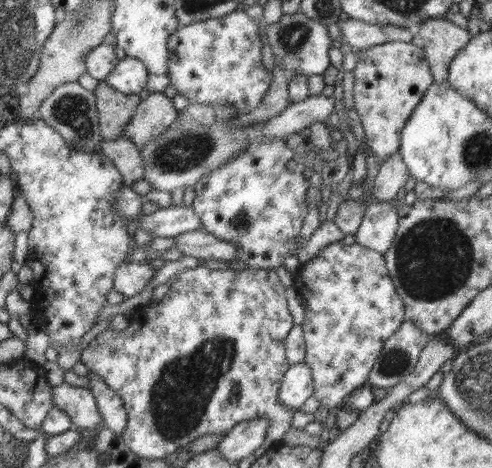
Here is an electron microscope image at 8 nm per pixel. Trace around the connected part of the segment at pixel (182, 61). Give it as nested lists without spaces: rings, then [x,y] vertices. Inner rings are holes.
[[[240,9],[216,19],[199,21],[184,27],[179,26],[168,40],[170,85],[174,85],[177,94],[188,98],[190,103],[231,104],[238,115],[250,114],[260,106],[273,78],[273,74],[266,72],[262,63],[261,32],[262,26],[256,24],[248,14]]]

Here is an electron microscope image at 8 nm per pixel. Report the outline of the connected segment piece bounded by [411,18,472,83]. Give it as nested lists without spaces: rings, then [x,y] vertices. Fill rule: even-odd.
[[[441,18],[425,21],[413,33],[411,44],[424,50],[436,83],[447,81],[451,60],[472,38],[466,28]]]

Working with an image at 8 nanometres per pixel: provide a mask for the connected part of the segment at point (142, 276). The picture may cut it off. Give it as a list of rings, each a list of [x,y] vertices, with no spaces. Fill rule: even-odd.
[[[124,262],[114,271],[113,290],[123,294],[125,299],[132,298],[144,290],[155,272],[146,262]]]

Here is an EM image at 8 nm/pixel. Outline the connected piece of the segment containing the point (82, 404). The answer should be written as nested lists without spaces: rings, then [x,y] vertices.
[[[63,382],[53,386],[52,392],[53,406],[61,408],[71,418],[75,428],[104,427],[96,399],[87,387],[71,386]]]

